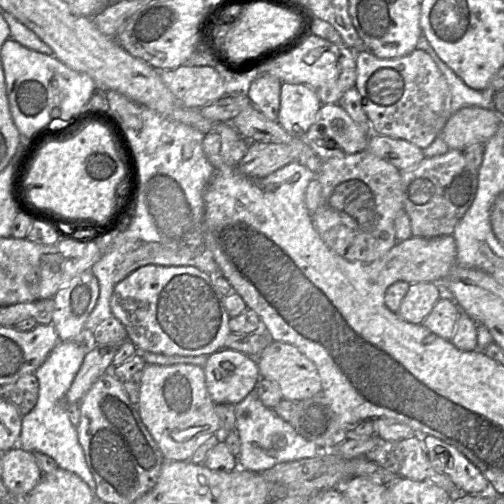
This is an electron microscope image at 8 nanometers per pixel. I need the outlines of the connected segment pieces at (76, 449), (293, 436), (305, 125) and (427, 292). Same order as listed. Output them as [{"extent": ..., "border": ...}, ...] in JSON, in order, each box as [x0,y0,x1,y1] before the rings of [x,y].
[{"extent":[16,341,96,493],"border":[[[59,341],[44,363],[34,372],[39,382],[39,397],[33,410],[22,418],[21,434],[16,447],[50,456],[59,468],[78,475],[95,493],[96,482],[87,466],[83,448],[79,443],[77,428],[70,422],[68,416],[70,404],[65,400],[65,395],[71,387],[86,353],[87,346],[84,342]]]},{"extent":[233,388,320,473],"border":[[[255,388],[240,403],[233,406],[236,416],[235,430],[241,441],[239,468],[261,473],[278,464],[313,458],[320,454],[316,444],[299,435],[293,426],[280,418],[273,409],[263,405]]]},{"extent":[278,82,322,138],"border":[[[283,82],[278,122],[289,134],[305,138],[321,106],[322,103],[312,88],[304,84]]]},{"extent":[397,283,439,324],"border":[[[411,283],[397,314],[409,323],[422,324],[439,299],[438,283]]]}]

